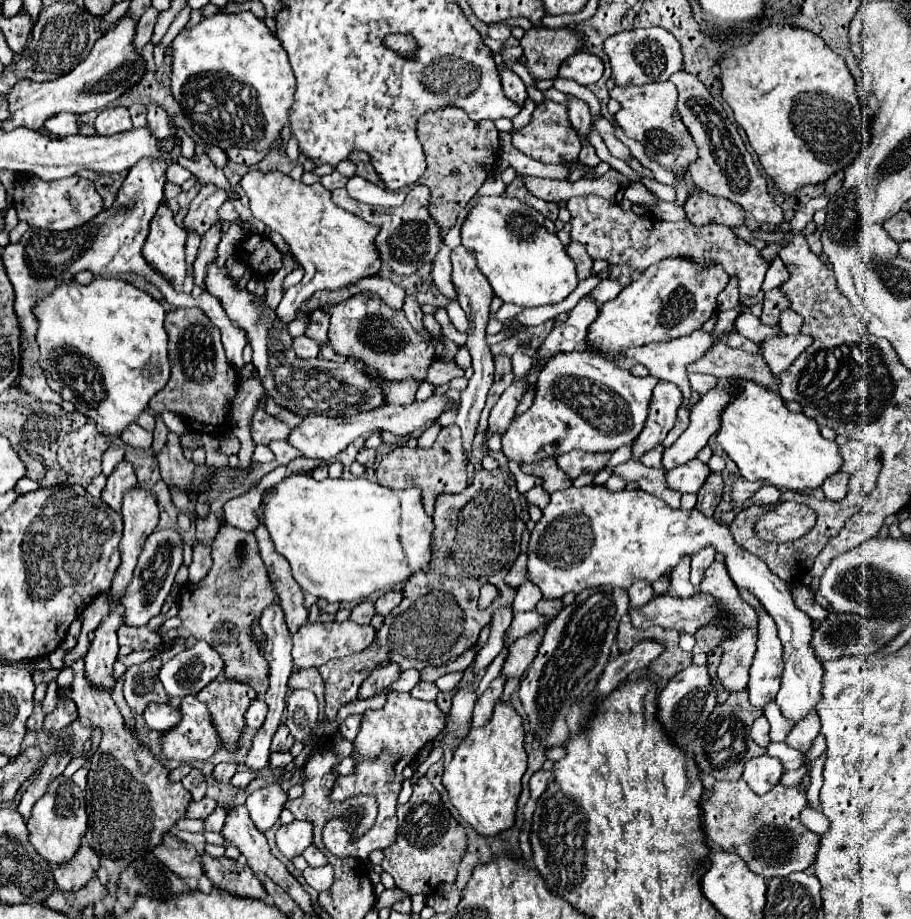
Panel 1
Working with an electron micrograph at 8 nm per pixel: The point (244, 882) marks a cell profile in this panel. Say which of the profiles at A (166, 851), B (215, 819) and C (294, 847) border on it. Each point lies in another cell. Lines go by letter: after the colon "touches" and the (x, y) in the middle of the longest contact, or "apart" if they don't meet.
A: touches (202, 865)
B: apart
C: apart

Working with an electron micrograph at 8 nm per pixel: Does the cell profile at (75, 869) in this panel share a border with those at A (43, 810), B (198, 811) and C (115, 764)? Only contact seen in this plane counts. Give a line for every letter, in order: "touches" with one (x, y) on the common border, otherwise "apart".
A: touches (71, 859)
B: apart
C: touches (92, 848)

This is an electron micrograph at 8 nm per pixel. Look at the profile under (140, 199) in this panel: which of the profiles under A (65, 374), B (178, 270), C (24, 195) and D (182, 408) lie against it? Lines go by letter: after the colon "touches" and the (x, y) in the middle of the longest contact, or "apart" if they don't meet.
A: touches (37, 341)
B: touches (149, 262)
C: touches (66, 230)
D: touches (215, 326)

